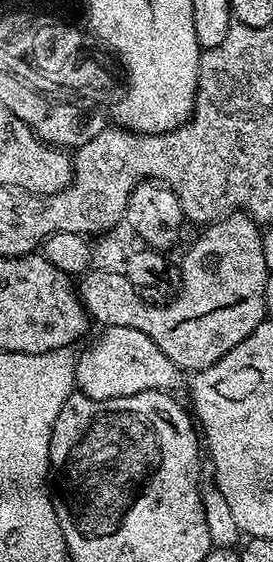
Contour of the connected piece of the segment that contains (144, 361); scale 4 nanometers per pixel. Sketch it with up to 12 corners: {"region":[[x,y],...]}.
{"region":[[107,326],[77,355],[77,393],[97,402],[170,392],[178,366],[136,332]]}

